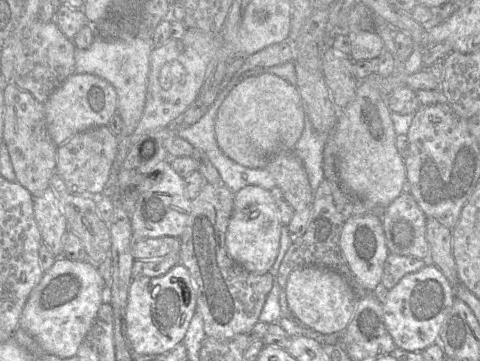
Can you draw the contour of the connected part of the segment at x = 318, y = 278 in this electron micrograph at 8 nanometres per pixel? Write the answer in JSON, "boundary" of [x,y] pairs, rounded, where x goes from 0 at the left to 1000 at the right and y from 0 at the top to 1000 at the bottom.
{"boundary":[[[660,737],[613,745],[600,767],[594,806],[610,881],[629,903],[671,925],[692,925],[721,911],[748,831],[713,762]]]}

